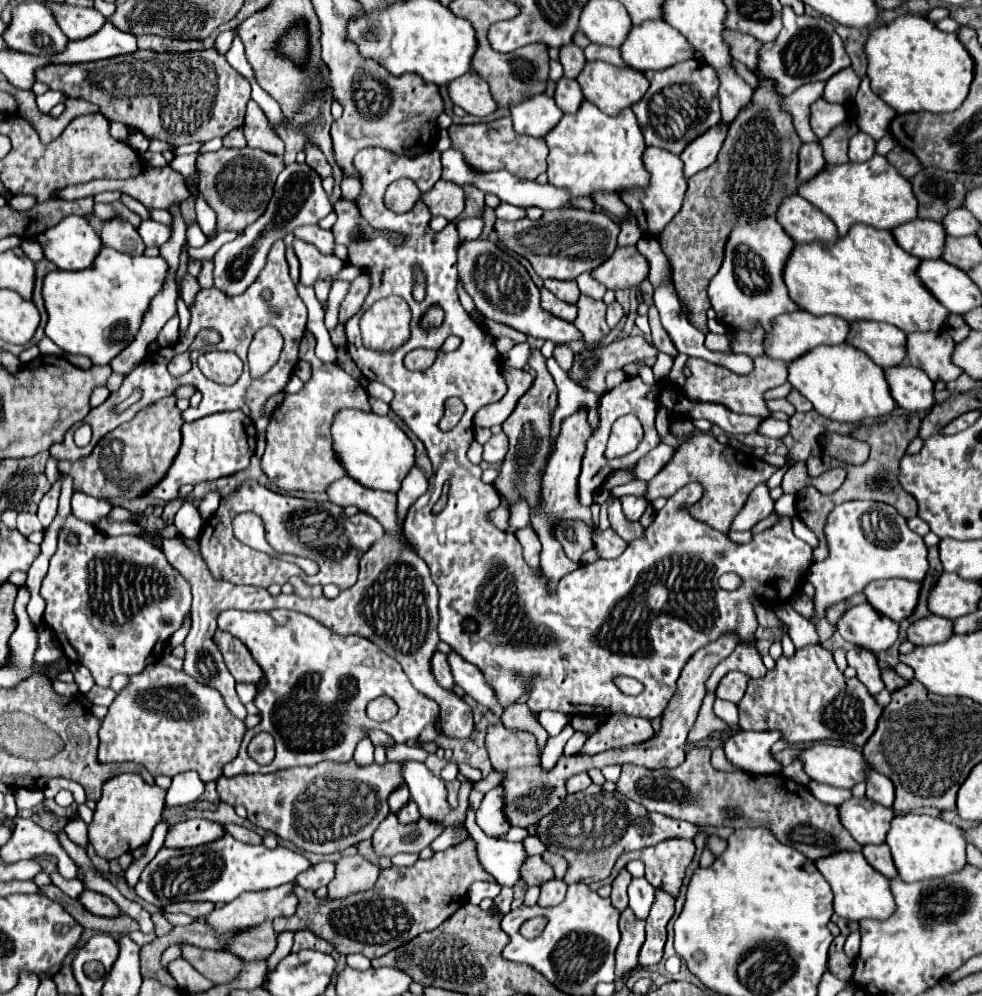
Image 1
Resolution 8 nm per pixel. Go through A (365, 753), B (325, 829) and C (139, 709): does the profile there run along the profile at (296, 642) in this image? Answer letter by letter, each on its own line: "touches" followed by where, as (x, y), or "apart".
A: touches (356, 745)
B: touches (318, 763)
C: touches (236, 755)

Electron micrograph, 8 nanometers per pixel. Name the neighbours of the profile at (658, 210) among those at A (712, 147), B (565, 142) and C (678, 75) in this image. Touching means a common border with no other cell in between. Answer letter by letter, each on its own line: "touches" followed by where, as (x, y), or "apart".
A: touches (682, 168)
B: touches (645, 169)
C: touches (663, 148)

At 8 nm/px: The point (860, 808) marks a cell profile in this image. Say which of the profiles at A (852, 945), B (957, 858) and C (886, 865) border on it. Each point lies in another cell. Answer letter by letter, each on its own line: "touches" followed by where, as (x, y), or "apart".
A: apart
B: touches (889, 827)
C: touches (873, 843)

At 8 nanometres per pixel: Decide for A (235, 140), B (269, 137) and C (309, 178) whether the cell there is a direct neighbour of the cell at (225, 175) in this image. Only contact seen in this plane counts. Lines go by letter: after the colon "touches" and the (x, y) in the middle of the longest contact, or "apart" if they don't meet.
A: touches (234, 147)
B: touches (266, 151)
C: touches (268, 201)

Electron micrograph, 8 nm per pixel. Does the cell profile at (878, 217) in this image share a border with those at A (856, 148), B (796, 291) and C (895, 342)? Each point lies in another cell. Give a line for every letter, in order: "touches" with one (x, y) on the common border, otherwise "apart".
A: touches (862, 162)
B: touches (864, 224)
C: apart

